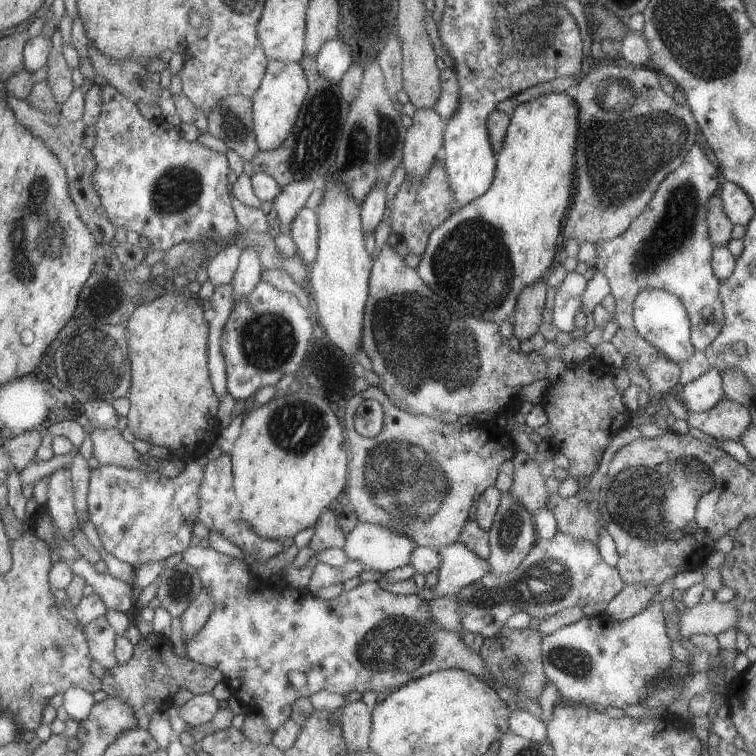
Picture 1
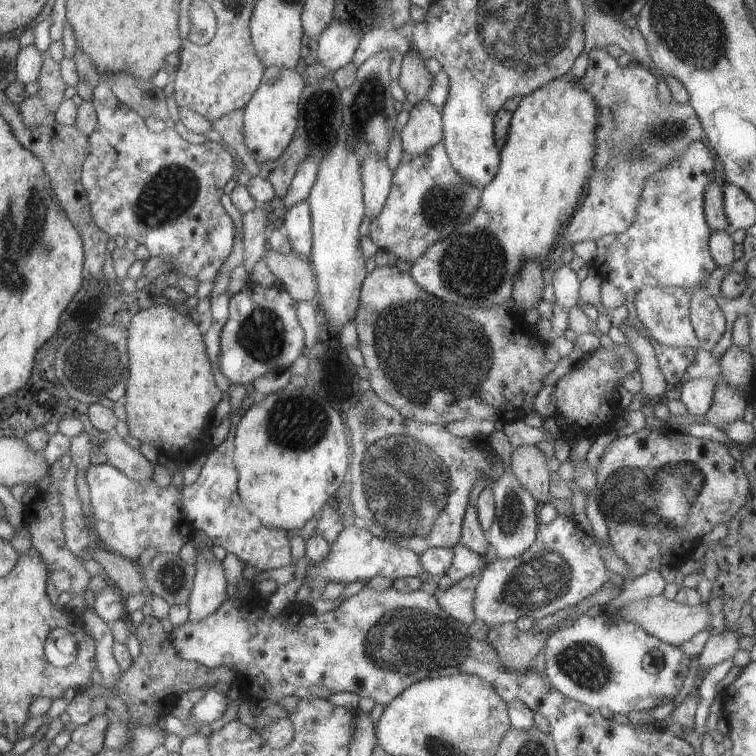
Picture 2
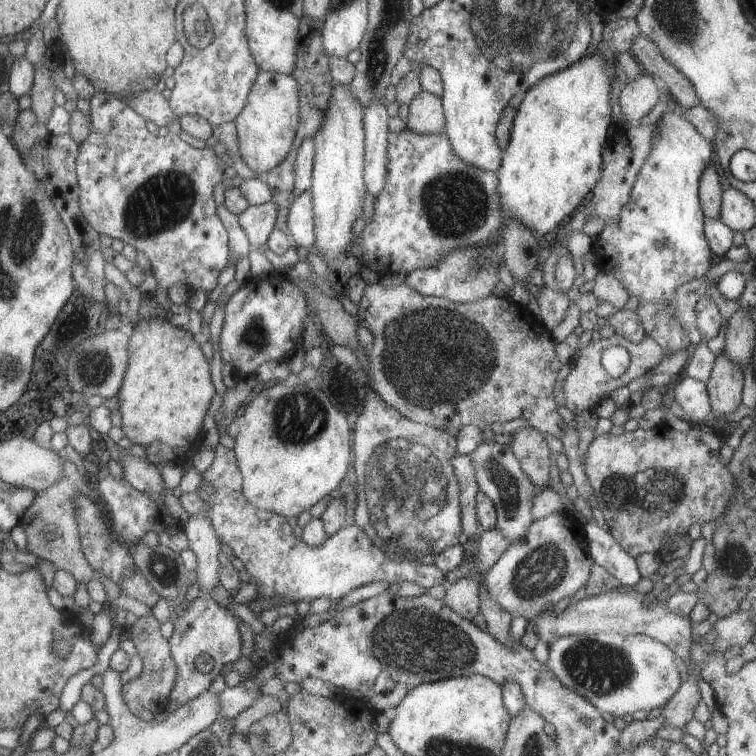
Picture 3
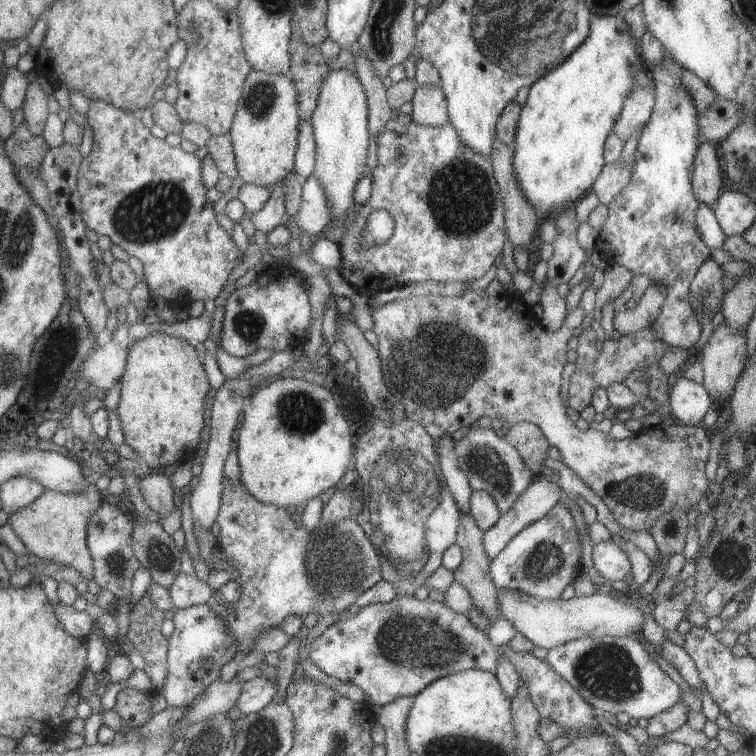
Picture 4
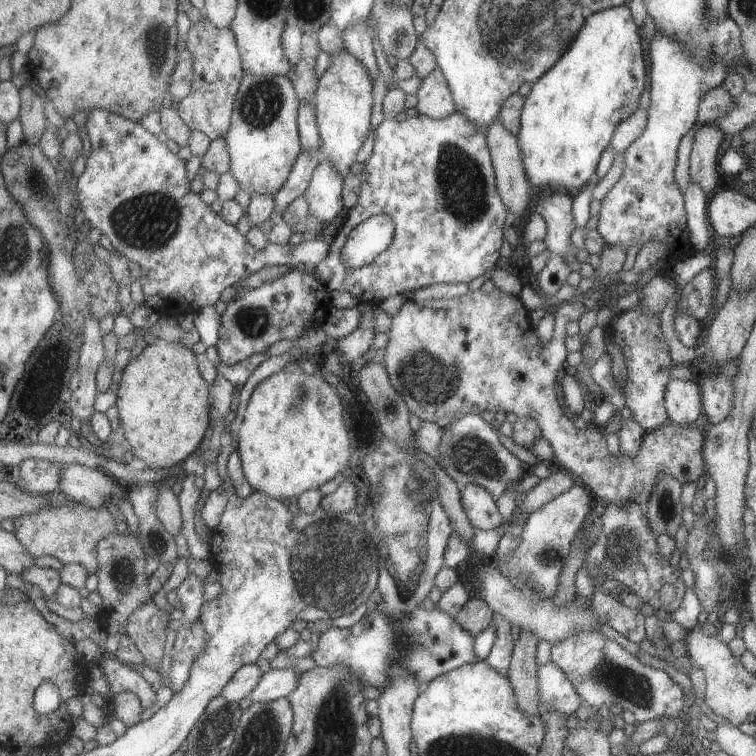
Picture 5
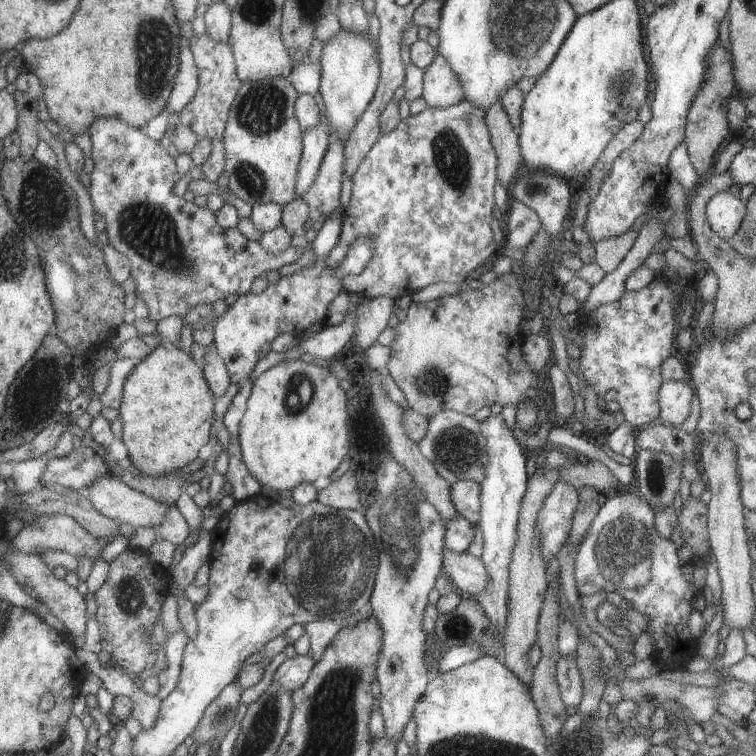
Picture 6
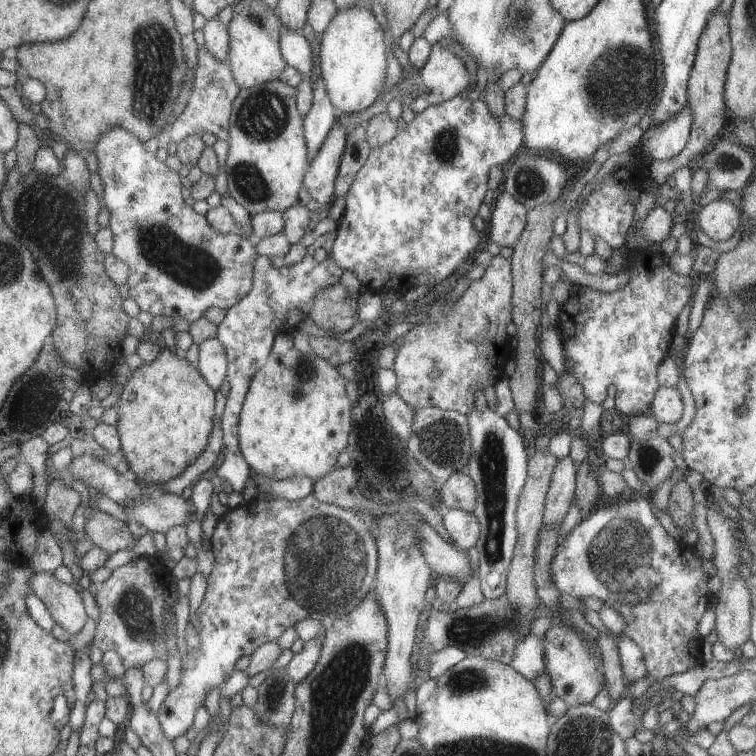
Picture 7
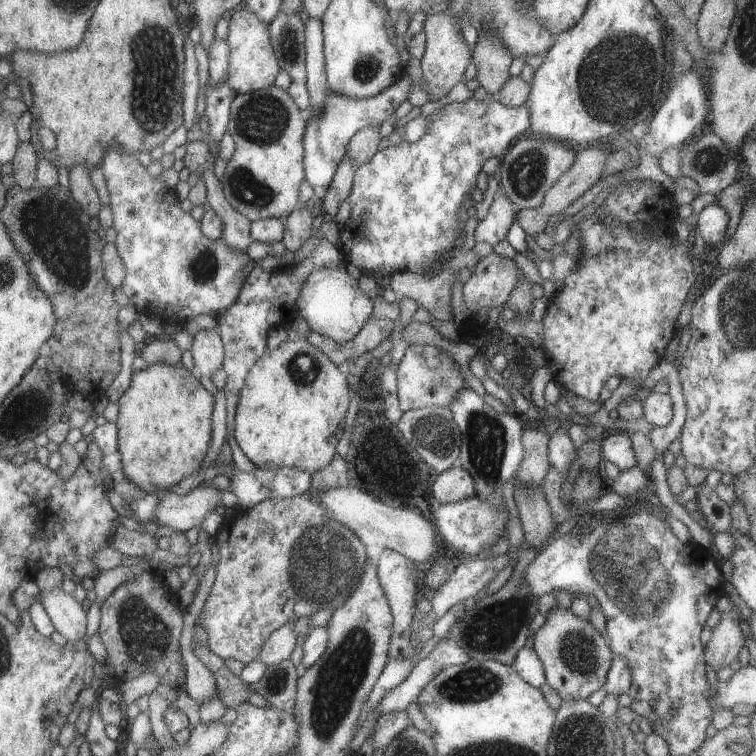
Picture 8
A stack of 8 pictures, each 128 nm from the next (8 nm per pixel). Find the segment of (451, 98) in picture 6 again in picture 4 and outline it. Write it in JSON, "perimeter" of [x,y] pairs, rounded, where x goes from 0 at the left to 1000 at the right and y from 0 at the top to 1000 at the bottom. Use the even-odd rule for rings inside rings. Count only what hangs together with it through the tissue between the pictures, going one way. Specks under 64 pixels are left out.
{"perimeter":[[[552,112],[542,132],[544,157],[556,165],[577,168],[593,161],[591,139],[582,112]]]}

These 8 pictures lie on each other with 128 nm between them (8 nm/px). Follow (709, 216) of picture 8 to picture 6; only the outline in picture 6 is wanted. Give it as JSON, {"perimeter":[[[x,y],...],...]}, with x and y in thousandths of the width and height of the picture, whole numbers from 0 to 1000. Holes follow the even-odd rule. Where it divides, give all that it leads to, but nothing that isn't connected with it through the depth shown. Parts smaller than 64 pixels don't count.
{"perimeter":[[[948,253],[933,272],[933,287],[938,302],[955,317],[963,320],[978,303],[985,286],[984,259]]]}

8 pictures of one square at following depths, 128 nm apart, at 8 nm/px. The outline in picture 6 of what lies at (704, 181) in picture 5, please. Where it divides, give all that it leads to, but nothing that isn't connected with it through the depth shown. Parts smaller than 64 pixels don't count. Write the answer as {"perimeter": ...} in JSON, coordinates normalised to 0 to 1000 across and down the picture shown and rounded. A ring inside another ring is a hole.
{"perimeter":[[[946,56],[946,61],[938,66],[938,74],[933,77],[933,106],[922,119],[922,127],[917,127],[917,135],[909,148],[905,188],[913,217],[926,235],[942,229],[943,204],[948,201],[951,190],[966,172],[959,156],[959,132],[972,123],[968,85],[964,82],[967,77],[964,69],[956,63],[956,58]]]}

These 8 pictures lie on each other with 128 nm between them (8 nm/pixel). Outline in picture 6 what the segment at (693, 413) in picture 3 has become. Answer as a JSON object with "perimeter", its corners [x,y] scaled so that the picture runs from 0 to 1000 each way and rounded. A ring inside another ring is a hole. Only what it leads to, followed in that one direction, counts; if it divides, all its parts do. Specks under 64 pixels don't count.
{"perimeter":[[[877,504],[870,519],[872,557],[894,563],[913,546],[913,529],[919,519],[911,505]]]}

